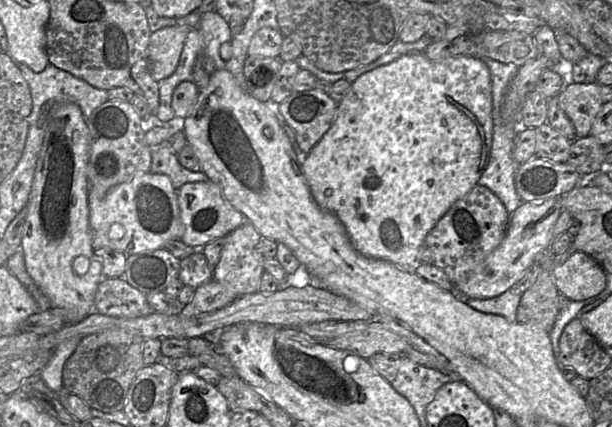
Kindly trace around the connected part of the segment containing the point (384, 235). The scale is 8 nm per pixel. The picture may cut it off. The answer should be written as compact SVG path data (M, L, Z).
M413 52L379 66L358 77L338 104L331 128L308 153L302 164L303 174L317 205L333 214L344 228L353 247L361 255L388 261L397 267L415 273L417 254L425 238L450 206L478 183L488 162L494 130L493 95L490 70L482 58L473 56L448 57L432 61L423 52Z

